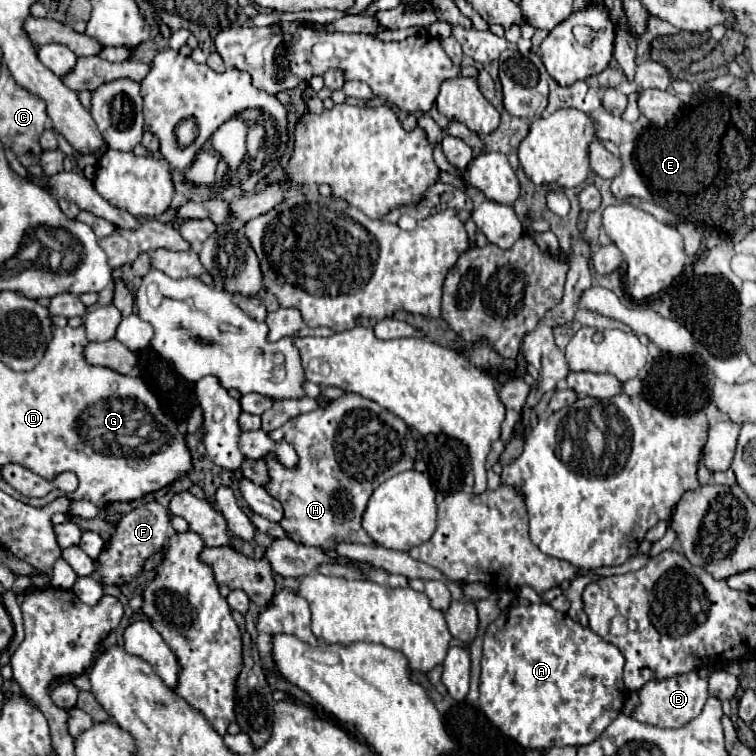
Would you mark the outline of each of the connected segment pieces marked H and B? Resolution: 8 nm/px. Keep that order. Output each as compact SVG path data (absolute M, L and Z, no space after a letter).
M344 394L342 398L330 400L328 404L320 406L308 414L290 418L278 430L268 432L268 436L274 442L284 440L284 442L292 444L298 454L298 464L294 468L286 468L270 456L266 458L270 480L264 488L284 508L284 516L278 524L284 528L288 538L292 538L294 542L300 542L304 546L320 546L320 548L336 548L340 542L376 546L376 542L362 528L362 514L366 510L368 498L374 492L374 488L378 488L390 476L410 470L414 466L416 442L412 440L412 434L410 434L406 422L392 416L388 410L384 410L376 402L362 398L360 394Z
M688 672L664 680L648 680L638 690L638 698L640 702L630 714L634 720L660 728L682 728L702 712L708 700L708 682L702 680L696 672Z

